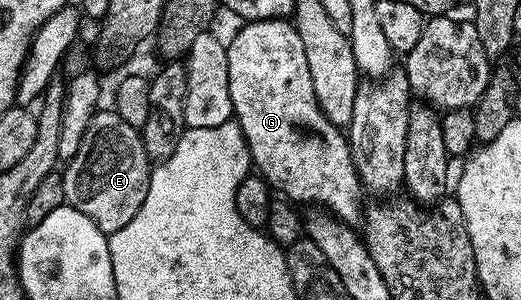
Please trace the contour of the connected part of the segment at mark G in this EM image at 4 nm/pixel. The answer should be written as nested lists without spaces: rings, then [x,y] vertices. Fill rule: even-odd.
[[[287,18],[283,19],[253,19],[243,24],[244,28],[233,37],[232,43],[227,44],[228,49],[228,84],[230,85],[230,101],[232,114],[237,125],[242,129],[244,139],[248,142],[248,152],[252,155],[255,170],[263,175],[265,181],[273,192],[279,193],[283,198],[293,204],[321,203],[321,208],[327,209],[339,222],[345,225],[359,224],[362,219],[362,206],[359,199],[362,196],[362,184],[356,176],[356,166],[352,160],[352,148],[349,147],[345,132],[335,127],[320,111],[318,101],[314,97],[314,81],[310,81],[310,65],[306,65],[306,49],[302,45],[302,37],[298,37],[295,26]]]

